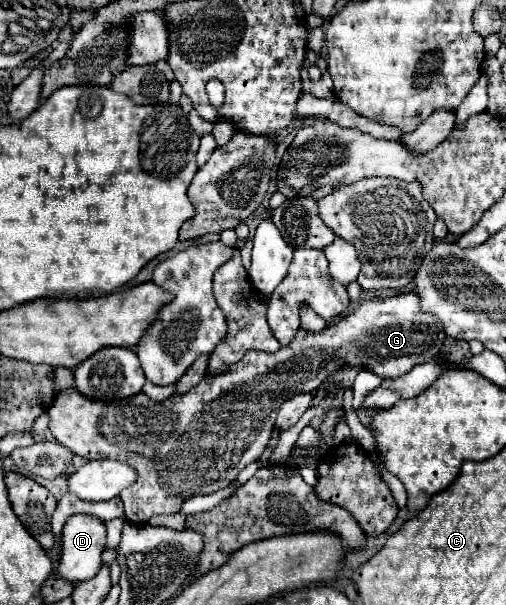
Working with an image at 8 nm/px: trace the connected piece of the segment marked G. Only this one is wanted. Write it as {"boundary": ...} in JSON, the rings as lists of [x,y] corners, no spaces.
{"boundary":[[[416,292],[392,298],[372,298],[322,332],[308,332],[300,328],[296,338],[274,354],[248,350],[240,362],[228,368],[228,372],[212,376],[212,380],[204,378],[190,392],[174,394],[164,402],[156,402],[144,392],[120,400],[92,400],[76,388],[62,390],[48,408],[48,430],[62,446],[86,460],[110,458],[132,464],[138,470],[138,482],[132,488],[126,488],[120,498],[124,502],[126,518],[134,524],[146,524],[152,514],[176,514],[180,512],[184,500],[198,494],[214,494],[234,482],[240,470],[258,460],[266,450],[278,408],[292,394],[318,390],[324,380],[344,366],[360,366],[380,378],[402,376],[416,364],[436,358],[444,342],[446,332],[440,328],[440,320],[432,314],[424,314]]]}

